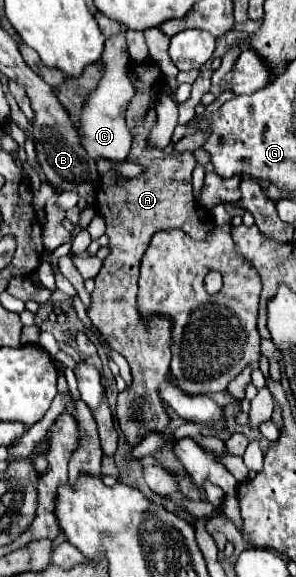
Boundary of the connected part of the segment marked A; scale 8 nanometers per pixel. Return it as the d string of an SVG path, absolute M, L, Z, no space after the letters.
M145 62L139 66L131 66L131 80L137 86L137 94L129 104L131 120L127 122L133 134L133 148L129 154L129 162L143 164L147 170L133 180L127 180L119 174L113 174L113 168L119 162L97 162L101 172L101 184L109 188L99 188L101 204L99 212L107 220L107 236L109 236L109 256L95 278L95 290L91 294L91 306L87 314L97 330L103 334L107 344L125 356L133 374L133 386L119 392L117 396L117 420L127 436L129 444L135 446L143 436L151 432L161 432L169 424L167 412L163 408L163 400L157 394L159 384L165 380L171 362L171 326L169 316L151 316L143 318L137 306L137 280L139 280L139 264L151 242L151 236L163 228L181 228L191 238L207 238L209 228L213 226L213 218L205 212L191 194L191 172L195 168L195 158L191 152L185 154L165 154L163 150L147 146L147 134L155 126L155 102L159 98L159 90L163 88L161 70L153 62Z

